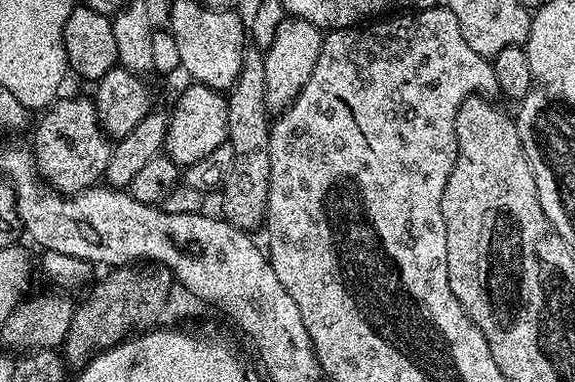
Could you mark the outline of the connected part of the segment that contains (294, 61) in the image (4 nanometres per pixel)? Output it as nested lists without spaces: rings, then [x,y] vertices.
[[[285,16],[275,32],[274,41],[263,50],[266,67],[266,107],[269,114],[279,115],[298,99],[302,87],[310,83],[310,75],[314,75],[314,63],[318,63],[318,55],[324,46],[325,34],[322,30],[301,17]]]

